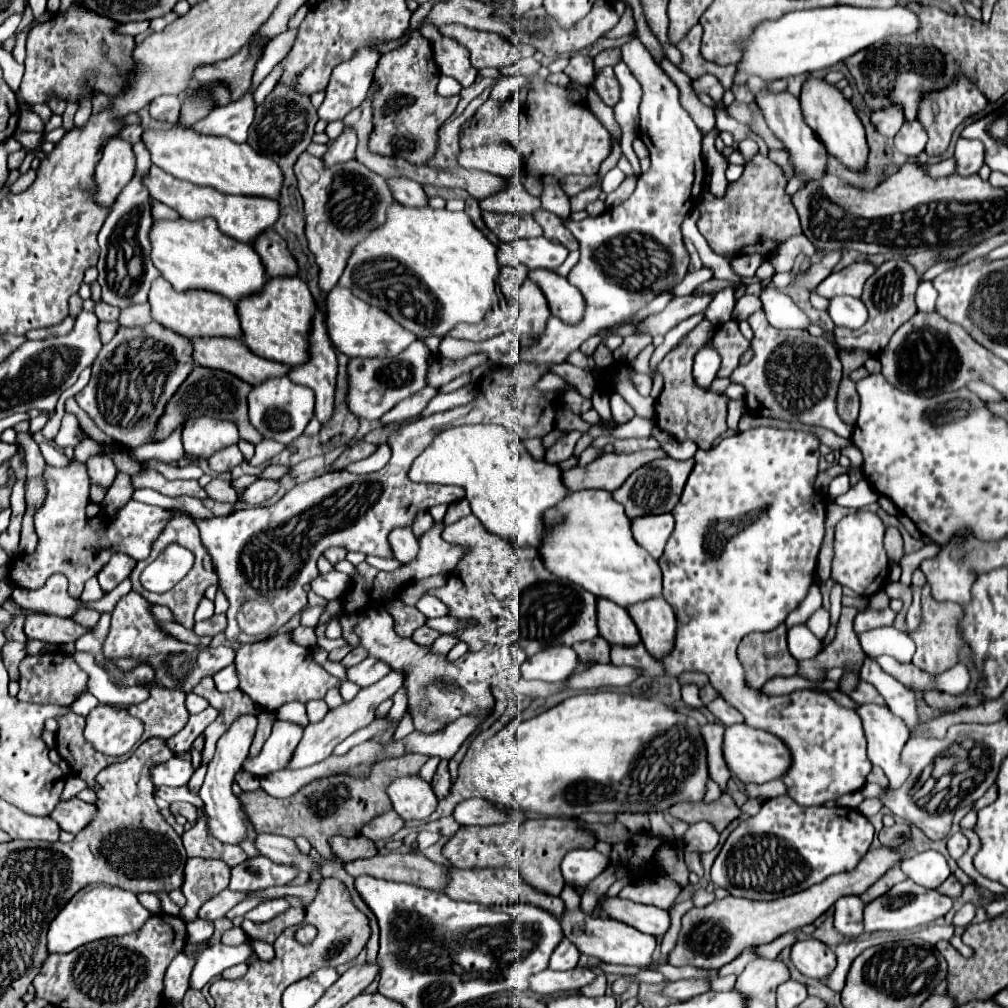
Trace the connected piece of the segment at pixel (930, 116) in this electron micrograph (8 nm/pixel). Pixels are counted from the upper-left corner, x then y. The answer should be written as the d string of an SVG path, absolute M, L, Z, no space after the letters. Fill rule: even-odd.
M957 78L957 82L953 86L949 86L947 90L941 90L941 92L933 92L933 94L927 94L921 102L921 108L919 108L919 116L917 120L923 124L927 136L929 136L929 142L927 142L927 156L941 156L949 142L951 142L951 136L955 132L955 128L959 124L963 124L967 118L979 114L981 110L985 110L987 106L987 98L971 84L967 82L965 78Z

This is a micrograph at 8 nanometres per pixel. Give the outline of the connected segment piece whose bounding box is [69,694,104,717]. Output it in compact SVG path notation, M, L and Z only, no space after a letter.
M84 694L69 707L72 712L86 717L93 708L101 704L104 703L99 702L92 694Z

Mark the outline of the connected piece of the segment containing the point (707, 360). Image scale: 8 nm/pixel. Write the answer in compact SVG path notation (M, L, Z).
M709 340L697 354L695 354L695 366L693 366L693 376L695 382L701 388L709 388L711 382L717 376L717 370L721 366L721 356L717 354L713 340Z

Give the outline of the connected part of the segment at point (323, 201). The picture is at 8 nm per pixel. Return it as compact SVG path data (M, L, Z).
M303 152L295 164L295 176L299 180L299 192L305 200L309 248L321 266L319 286L327 294L343 274L345 260L349 260L353 246L357 246L357 242L365 240L369 232L385 222L387 208L395 202L395 198L387 180L359 160L325 166L323 158Z

